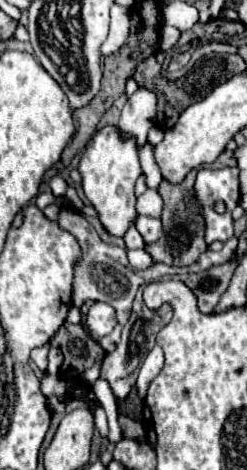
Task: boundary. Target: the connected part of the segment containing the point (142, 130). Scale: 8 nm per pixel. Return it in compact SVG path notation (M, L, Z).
M139 88L125 104L121 112L121 120L117 124L123 138L135 140L137 148L143 148L147 142L147 130L153 124L153 116L157 110L157 98L151 90Z

